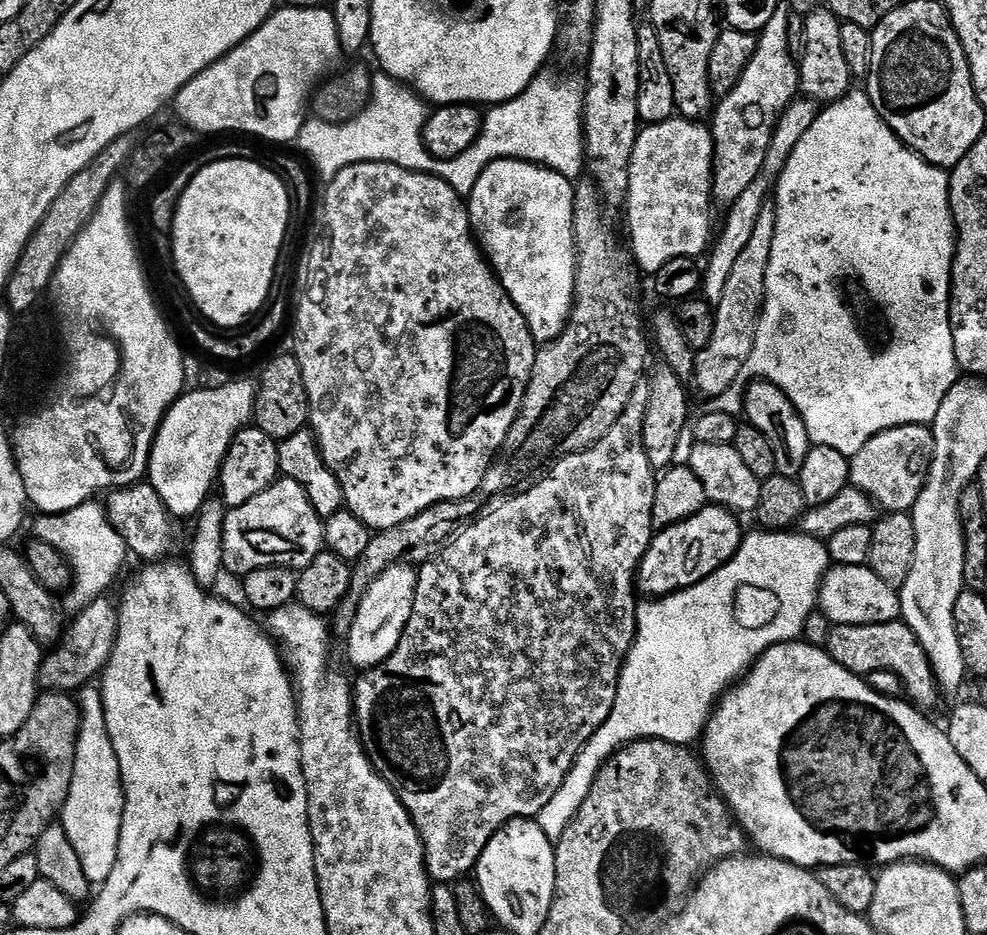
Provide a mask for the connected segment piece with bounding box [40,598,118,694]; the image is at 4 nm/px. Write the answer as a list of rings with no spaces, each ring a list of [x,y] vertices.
[[[108,598],[96,600],[80,612],[75,620],[76,625],[72,628],[72,637],[69,638],[68,643],[61,643],[52,650],[57,652],[49,651],[44,657],[44,664],[40,667],[41,689],[75,693],[75,688],[80,690],[91,685],[103,673],[104,666],[108,663],[112,645],[116,643],[118,627],[118,612],[114,604],[111,604]]]

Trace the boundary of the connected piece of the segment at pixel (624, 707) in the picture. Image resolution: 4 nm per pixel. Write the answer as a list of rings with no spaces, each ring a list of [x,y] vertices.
[[[774,530],[759,531],[752,532],[749,536],[747,533],[743,537],[735,556],[728,561],[728,570],[720,568],[712,575],[701,578],[694,586],[683,588],[680,592],[672,593],[671,596],[649,599],[644,602],[648,604],[641,603],[637,607],[636,638],[628,652],[628,659],[624,661],[624,669],[620,672],[620,685],[616,691],[614,710],[610,710],[610,718],[602,722],[600,729],[588,739],[588,745],[580,752],[579,758],[572,763],[570,774],[562,782],[558,794],[554,794],[553,803],[568,808],[569,813],[576,813],[582,802],[586,802],[586,794],[590,794],[592,783],[600,773],[601,764],[633,740],[665,740],[685,746],[691,745],[691,740],[698,738],[700,740],[705,735],[710,717],[721,697],[751,669],[766,649],[776,645],[774,642],[768,642],[768,636],[760,636],[760,642],[752,640],[752,636],[744,636],[744,644],[736,644],[736,648],[714,644],[726,638],[724,630],[728,628],[722,624],[722,620],[728,618],[726,580],[732,580],[732,576],[736,576],[734,570],[738,568],[746,570],[748,564],[752,564],[750,556],[766,556],[760,554],[762,550],[768,550],[768,558],[772,558],[774,552],[772,546],[764,546],[764,544],[768,544],[768,540],[770,542],[774,540]]]

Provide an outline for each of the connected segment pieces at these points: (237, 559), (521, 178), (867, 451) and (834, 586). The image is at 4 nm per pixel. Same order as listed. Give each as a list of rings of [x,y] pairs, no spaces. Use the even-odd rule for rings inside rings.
[[[280,478],[245,504],[227,509],[223,546],[223,567],[237,578],[275,564],[299,570],[310,566],[310,562],[325,551],[324,520],[316,513],[310,498],[306,498],[306,490],[302,490],[298,482]]]
[[[495,160],[492,165],[481,174],[476,185],[472,187],[470,195],[466,200],[468,209],[468,219],[472,222],[472,231],[483,255],[490,261],[494,269],[496,279],[504,288],[504,292],[514,302],[514,306],[524,315],[525,322],[532,332],[532,339],[537,342],[547,342],[556,339],[564,331],[564,325],[568,323],[568,318],[572,314],[572,305],[576,294],[576,234],[574,232],[574,191],[573,181],[567,180],[564,176],[559,176],[550,168],[539,164],[529,164],[526,160]]]
[[[907,424],[879,432],[850,458],[851,487],[868,495],[872,503],[885,513],[911,513],[928,480],[935,448],[936,440],[932,437],[931,427],[922,424]]]
[[[837,564],[829,567],[828,571],[824,573],[823,580],[820,581],[818,608],[819,611],[824,611],[825,618],[832,626],[891,624],[899,621],[902,616],[899,591],[886,586],[886,582],[882,582],[882,578],[878,578],[878,574],[874,574],[871,568],[862,564],[858,566]]]

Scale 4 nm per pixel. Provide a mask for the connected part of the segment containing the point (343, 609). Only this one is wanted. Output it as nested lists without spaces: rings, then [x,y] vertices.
[[[469,498],[465,501],[447,500],[446,503],[438,503],[428,508],[422,514],[416,515],[404,523],[399,523],[398,526],[391,527],[390,530],[376,532],[372,537],[370,545],[366,548],[365,553],[353,565],[351,590],[348,591],[347,597],[343,599],[343,602],[337,608],[334,619],[338,623],[344,624],[344,626],[351,625],[356,617],[358,606],[366,589],[381,573],[391,565],[396,564],[400,559],[403,559],[406,551],[424,541],[433,530],[442,527],[443,524],[452,524],[460,521],[461,518],[468,520],[474,515],[477,515],[479,513],[477,502],[478,500],[474,498]]]

